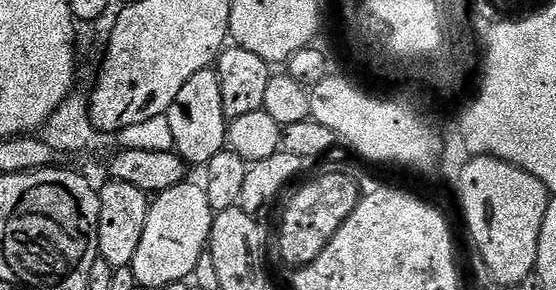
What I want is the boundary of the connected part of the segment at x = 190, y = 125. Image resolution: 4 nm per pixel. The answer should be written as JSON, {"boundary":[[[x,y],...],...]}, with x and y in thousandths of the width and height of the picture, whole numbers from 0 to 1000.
{"boundary":[[[376,238],[349,252],[335,293],[327,293],[320,334],[313,334],[313,362],[306,362],[300,390],[306,448],[313,459],[313,500],[318,534],[327,538],[340,569],[372,569],[392,528],[405,517],[410,490],[410,428],[414,414],[403,400],[399,376],[399,293],[392,279],[387,241]]]}

